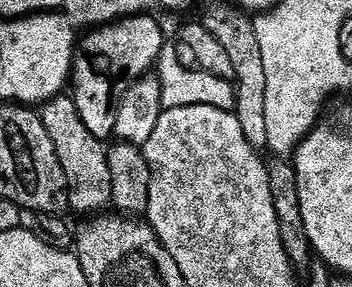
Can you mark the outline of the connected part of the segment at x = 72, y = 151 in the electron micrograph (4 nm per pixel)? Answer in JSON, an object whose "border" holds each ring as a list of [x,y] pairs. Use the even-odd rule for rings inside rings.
{"border":[[[70,95],[55,96],[47,101],[42,105],[41,115],[45,130],[49,130],[49,138],[53,138],[57,158],[67,175],[71,193],[70,207],[79,212],[106,213],[112,207],[113,198],[113,174],[109,170],[108,145],[89,134],[89,126],[81,122],[81,114]]]}

